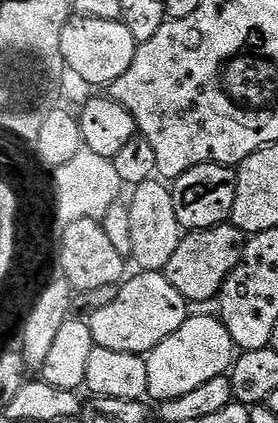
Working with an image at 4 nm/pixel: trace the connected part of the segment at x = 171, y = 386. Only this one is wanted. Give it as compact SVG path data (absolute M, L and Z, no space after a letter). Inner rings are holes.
M189 316L186 323L182 323L182 327L178 327L178 331L174 331L174 335L170 335L170 339L162 339L162 343L158 343L158 347L154 347L152 352L146 357L146 375L150 379L148 384L148 397L159 403L161 401L169 401L170 399L178 399L182 395L186 395L189 391L202 387L202 383L207 383L209 379L218 379L225 376L231 370L234 360L234 346L230 339L230 331L226 331L226 327L220 322L219 316L212 317L196 317Z

